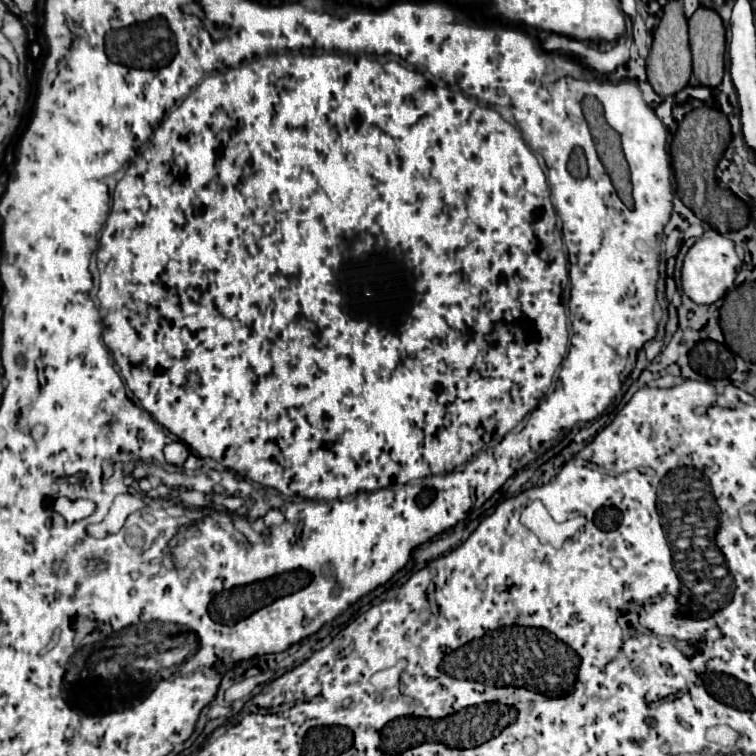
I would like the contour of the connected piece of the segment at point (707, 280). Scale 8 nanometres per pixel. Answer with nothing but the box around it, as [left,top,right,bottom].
[681,228,741,304]

